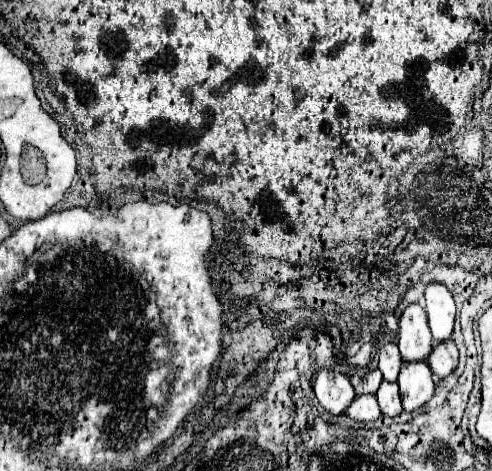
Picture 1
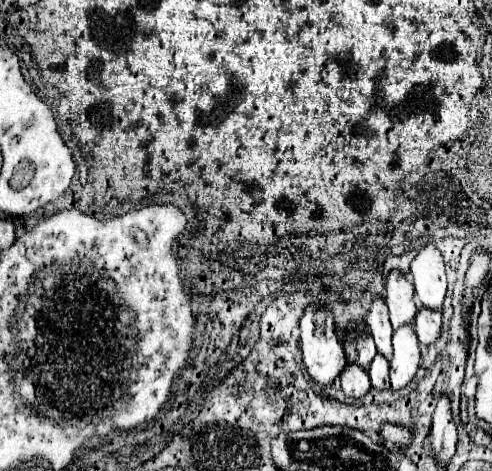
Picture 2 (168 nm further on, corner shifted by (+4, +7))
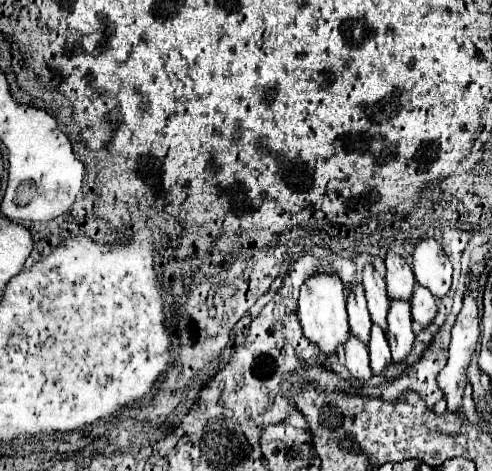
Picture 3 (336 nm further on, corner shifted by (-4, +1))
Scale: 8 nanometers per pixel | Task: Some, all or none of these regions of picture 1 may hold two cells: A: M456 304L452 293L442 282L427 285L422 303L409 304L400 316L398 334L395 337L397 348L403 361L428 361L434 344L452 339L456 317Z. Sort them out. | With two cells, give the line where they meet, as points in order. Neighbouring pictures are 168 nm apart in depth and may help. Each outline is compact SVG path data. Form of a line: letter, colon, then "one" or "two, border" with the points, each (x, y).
A: two, border (422, 303), (427, 323), (434, 343)

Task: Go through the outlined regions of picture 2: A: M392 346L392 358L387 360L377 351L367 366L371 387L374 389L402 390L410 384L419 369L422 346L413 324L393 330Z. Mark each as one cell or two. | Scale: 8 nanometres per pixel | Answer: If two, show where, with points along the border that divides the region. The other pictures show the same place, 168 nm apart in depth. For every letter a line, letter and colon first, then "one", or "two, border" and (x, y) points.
A: two, border (389, 360), (388, 379), (391, 388)

